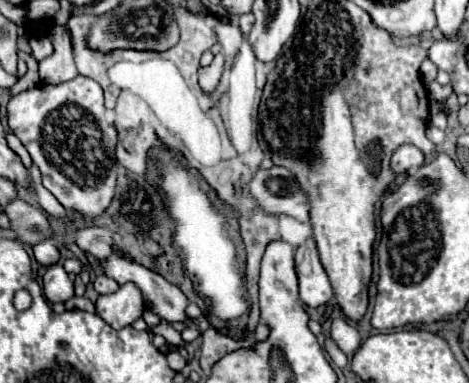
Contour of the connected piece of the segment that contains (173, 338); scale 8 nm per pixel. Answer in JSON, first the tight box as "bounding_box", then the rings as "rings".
{"bounding_box":[151,324,187,357],"rings":[[[159,324],[159,326],[154,326],[151,328],[151,331],[155,335],[161,335],[165,340],[167,340],[167,344],[171,344],[171,346],[175,346],[177,350],[179,350],[180,354],[183,354],[183,357],[187,357],[187,350],[185,350],[185,342],[183,342],[183,338],[181,338],[181,334],[171,326],[171,324]]]}

